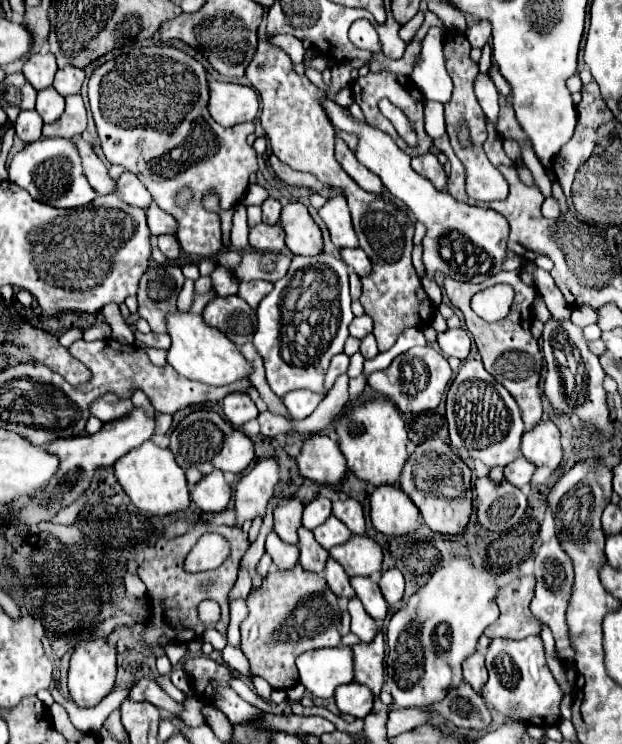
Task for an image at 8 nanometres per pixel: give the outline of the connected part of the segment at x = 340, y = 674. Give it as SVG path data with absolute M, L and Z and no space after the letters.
M351 646L309 650L309 652L299 655L295 663L299 672L299 682L317 698L331 698L337 686L353 682L353 666L355 666L355 662L353 662Z

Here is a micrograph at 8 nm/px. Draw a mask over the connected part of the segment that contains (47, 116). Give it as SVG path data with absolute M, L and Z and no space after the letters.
M45 88L37 94L37 112L45 124L55 122L65 110L65 98L55 88Z

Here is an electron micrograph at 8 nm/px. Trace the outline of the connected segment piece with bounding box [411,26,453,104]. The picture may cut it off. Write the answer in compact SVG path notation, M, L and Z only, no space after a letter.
M429 28L429 34L423 40L421 46L421 56L423 62L421 66L413 68L413 82L421 90L425 100L435 100L441 104L447 104L451 100L451 78L447 76L445 64L443 64L443 38L445 28Z

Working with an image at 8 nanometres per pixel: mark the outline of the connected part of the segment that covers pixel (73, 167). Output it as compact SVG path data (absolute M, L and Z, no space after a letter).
M41 138L27 144L9 164L9 180L27 190L33 198L55 208L79 208L95 198L95 190L89 186L77 146L65 138Z

